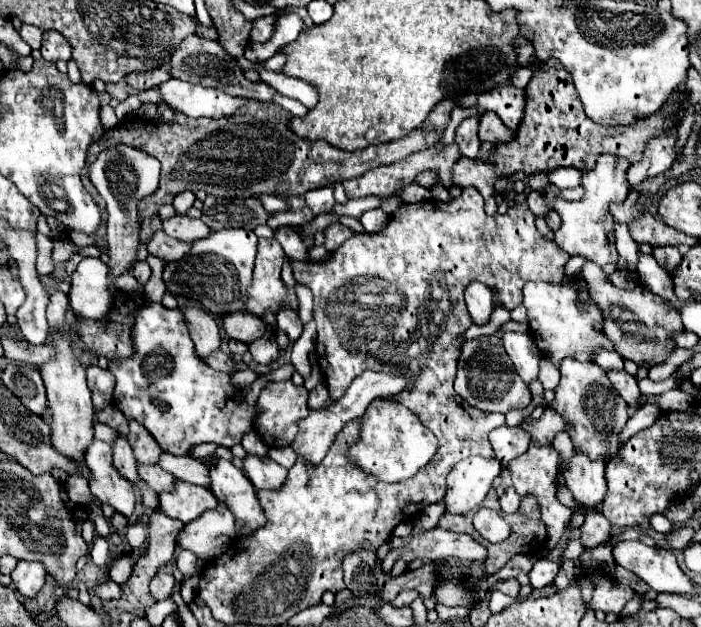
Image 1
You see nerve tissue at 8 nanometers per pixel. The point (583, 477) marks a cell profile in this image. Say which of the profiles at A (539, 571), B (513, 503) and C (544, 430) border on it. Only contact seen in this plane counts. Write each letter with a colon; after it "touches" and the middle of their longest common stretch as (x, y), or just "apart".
A: apart
B: apart
C: apart

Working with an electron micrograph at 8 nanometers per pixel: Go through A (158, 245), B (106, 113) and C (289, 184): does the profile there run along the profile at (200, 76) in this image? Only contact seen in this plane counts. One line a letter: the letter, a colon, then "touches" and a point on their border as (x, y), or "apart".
A: apart
B: apart
C: touches (259, 100)

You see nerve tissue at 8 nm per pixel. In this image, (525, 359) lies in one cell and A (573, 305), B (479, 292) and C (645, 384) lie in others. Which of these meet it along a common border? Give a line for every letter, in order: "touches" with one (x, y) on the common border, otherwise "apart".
A: touches (535, 344)
B: apart
C: apart

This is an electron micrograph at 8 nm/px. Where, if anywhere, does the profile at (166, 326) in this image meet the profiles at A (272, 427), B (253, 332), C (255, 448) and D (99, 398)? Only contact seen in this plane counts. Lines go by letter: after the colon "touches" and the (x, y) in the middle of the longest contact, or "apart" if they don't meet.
A: touches (256, 415)
B: apart
C: touches (245, 434)
D: touches (114, 384)

